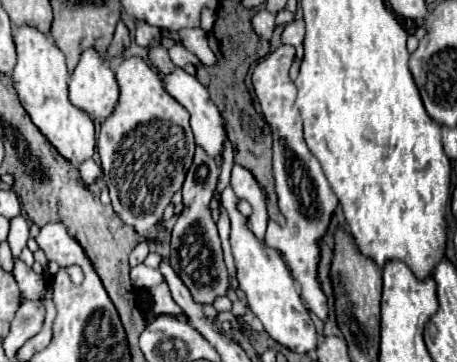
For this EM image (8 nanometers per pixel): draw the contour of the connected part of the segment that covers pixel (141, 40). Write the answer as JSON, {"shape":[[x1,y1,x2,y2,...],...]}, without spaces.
{"shape":[[138,21,136,43,138,43,138,45,142,45,142,47,148,47,152,41,156,41,156,33,158,33,158,29,154,29,154,27,150,27,150,25,146,25,146,23]]}

